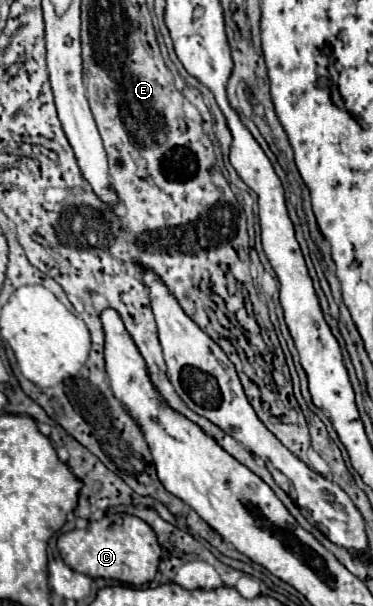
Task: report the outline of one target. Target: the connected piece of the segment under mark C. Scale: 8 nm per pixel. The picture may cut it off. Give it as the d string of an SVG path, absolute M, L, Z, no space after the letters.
M123 514L121 524L115 522L115 518L101 518L97 522L89 522L87 528L83 530L71 530L57 540L59 554L63 562L91 578L105 578L105 580L119 580L123 584L131 586L143 586L149 584L159 566L161 558L161 548L157 542L157 536L153 534L153 528L139 520L137 516Z

